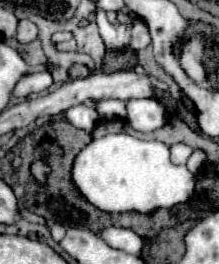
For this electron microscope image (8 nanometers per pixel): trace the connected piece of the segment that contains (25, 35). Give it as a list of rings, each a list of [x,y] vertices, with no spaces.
[[[28,19],[18,21],[18,29],[16,29],[16,41],[18,43],[26,45],[26,43],[34,41],[36,37],[38,37],[38,27],[32,21],[28,21]]]

